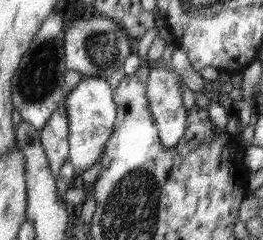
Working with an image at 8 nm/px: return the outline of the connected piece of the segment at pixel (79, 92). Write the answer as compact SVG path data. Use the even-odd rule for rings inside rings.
M83 77L71 93L67 94L65 106L69 116L70 164L79 177L87 168L91 168L103 156L107 141L114 134L113 124L117 124L118 103L113 102L113 90L109 81L103 77Z

